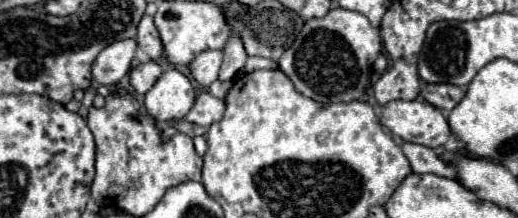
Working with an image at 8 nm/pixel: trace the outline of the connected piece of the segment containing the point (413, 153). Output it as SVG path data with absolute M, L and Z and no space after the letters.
M398 141L402 147L402 153L408 157L414 173L434 173L440 177L456 177L456 169L452 165L446 165L438 159L434 149L428 149L424 145L408 145L406 141Z

